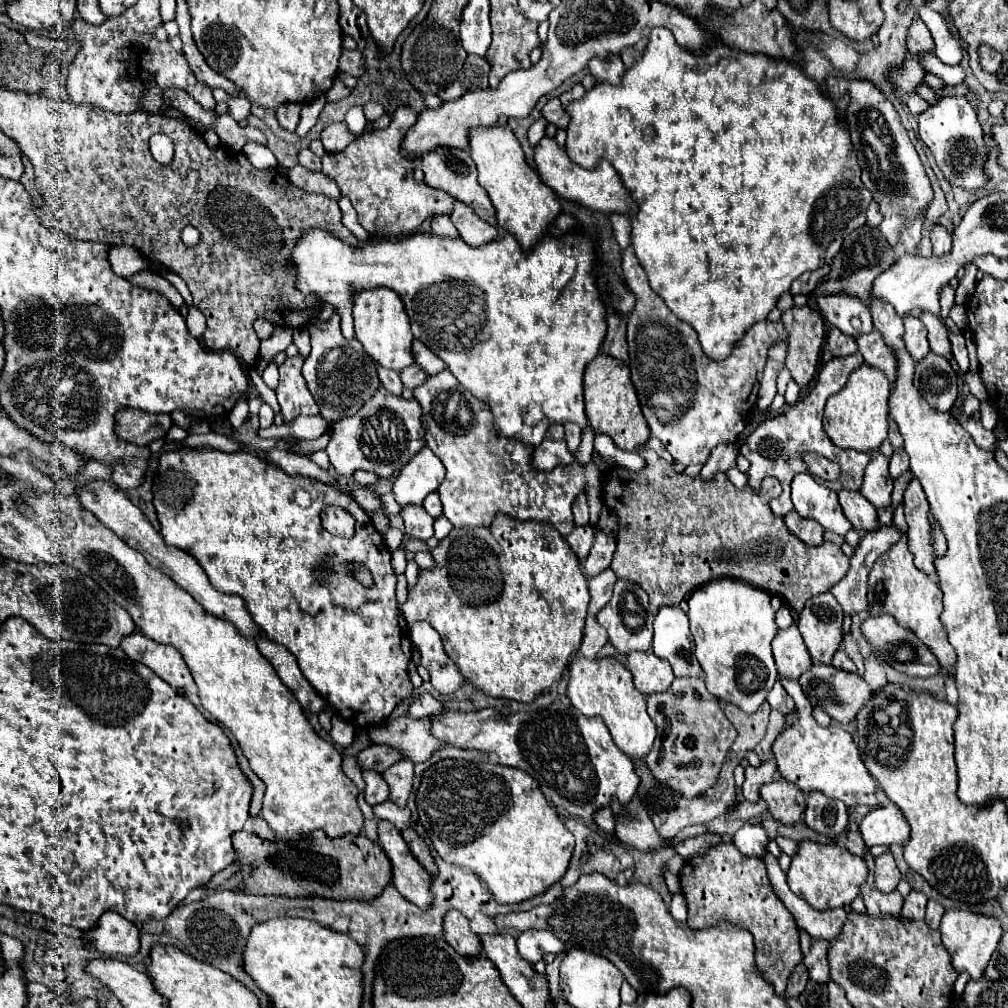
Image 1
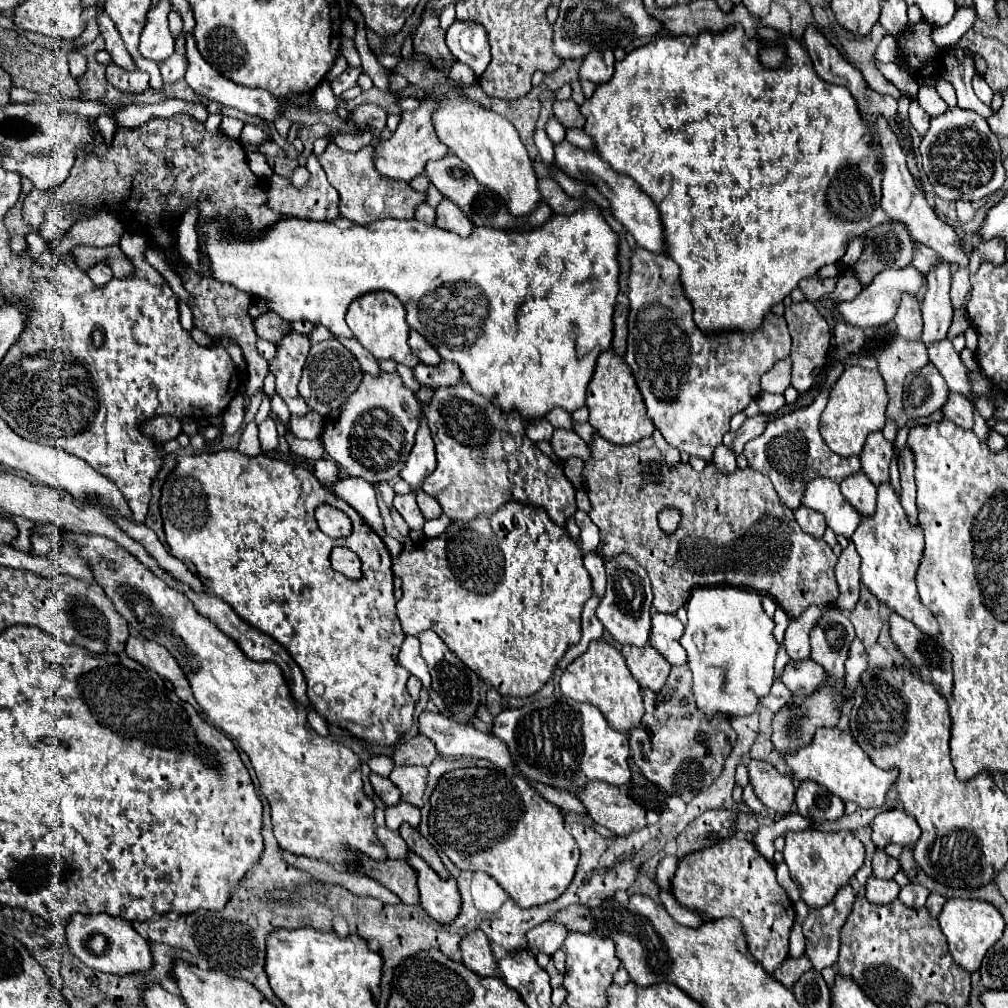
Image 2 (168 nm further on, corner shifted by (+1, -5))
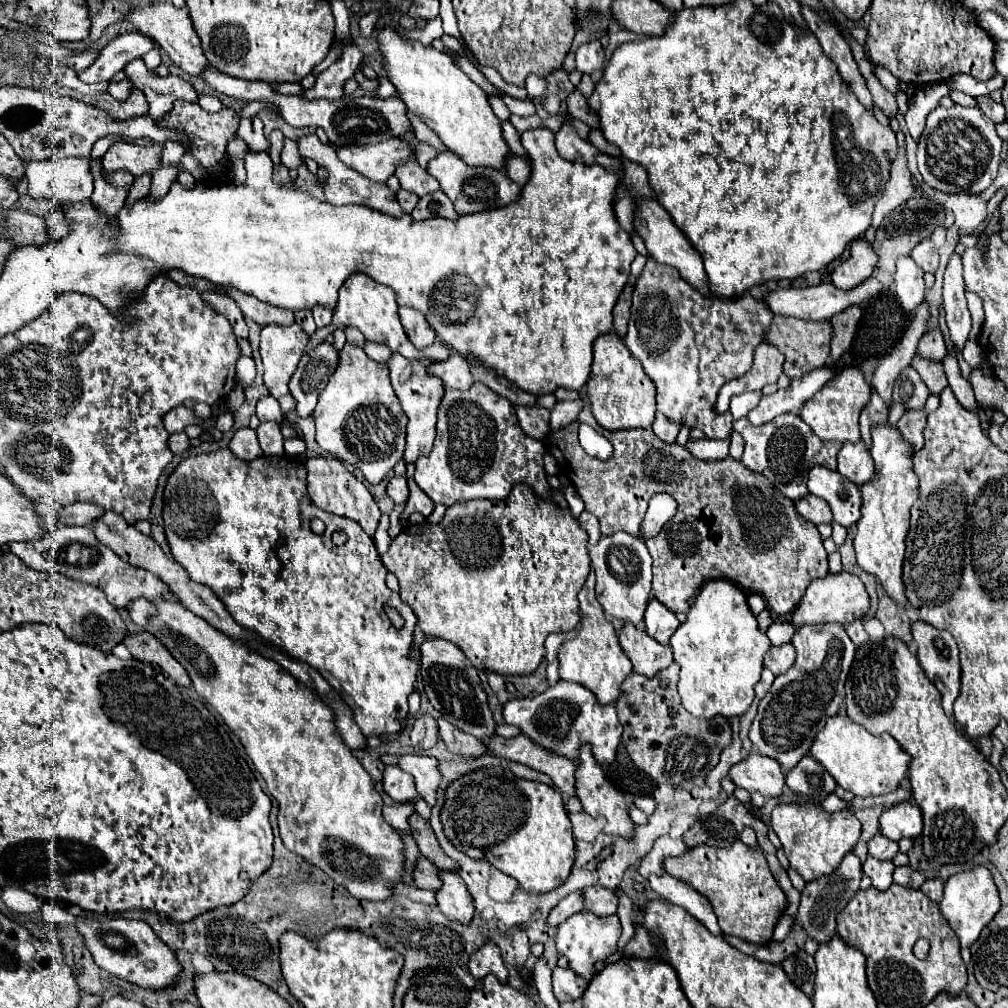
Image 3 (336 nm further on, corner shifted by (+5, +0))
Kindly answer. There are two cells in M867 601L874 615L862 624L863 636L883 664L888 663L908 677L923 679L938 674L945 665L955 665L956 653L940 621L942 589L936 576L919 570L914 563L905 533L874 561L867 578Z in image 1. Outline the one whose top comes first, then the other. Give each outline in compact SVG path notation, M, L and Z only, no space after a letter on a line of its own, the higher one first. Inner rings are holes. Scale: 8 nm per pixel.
M905 533L874 561L867 578L867 601L874 615L891 614L901 626L912 630L924 645L932 649L941 667L955 665L956 653L948 642L947 631L940 621L943 610L942 589L936 576L919 570L914 563L914 555L909 550Z
M891 614L870 615L861 626L863 636L871 644L873 655L879 657L883 664L888 663L900 673L908 677L928 678L941 671L940 661L937 656L924 645L912 630L905 629Z

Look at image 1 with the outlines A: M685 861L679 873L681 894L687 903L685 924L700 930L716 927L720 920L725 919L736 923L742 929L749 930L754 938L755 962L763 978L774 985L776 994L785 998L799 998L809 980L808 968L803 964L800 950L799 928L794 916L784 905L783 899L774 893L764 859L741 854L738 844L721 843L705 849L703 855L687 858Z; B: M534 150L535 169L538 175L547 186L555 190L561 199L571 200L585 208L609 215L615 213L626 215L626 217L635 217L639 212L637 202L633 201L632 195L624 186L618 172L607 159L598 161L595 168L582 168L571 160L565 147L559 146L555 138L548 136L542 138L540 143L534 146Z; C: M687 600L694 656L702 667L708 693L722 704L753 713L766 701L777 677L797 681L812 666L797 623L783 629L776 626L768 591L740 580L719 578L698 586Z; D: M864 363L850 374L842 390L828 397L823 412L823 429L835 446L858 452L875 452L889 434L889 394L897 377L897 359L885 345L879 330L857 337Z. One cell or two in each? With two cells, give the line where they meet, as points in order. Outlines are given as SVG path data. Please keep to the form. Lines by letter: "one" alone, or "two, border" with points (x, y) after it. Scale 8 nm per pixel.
A: two, border (802, 963), (797, 964), (789, 973), (783, 995)
B: one
C: two, border (779, 629), (772, 638), (770, 645), (776, 670), (780, 675)
D: two, border (864, 363), (877, 367), (891, 384)

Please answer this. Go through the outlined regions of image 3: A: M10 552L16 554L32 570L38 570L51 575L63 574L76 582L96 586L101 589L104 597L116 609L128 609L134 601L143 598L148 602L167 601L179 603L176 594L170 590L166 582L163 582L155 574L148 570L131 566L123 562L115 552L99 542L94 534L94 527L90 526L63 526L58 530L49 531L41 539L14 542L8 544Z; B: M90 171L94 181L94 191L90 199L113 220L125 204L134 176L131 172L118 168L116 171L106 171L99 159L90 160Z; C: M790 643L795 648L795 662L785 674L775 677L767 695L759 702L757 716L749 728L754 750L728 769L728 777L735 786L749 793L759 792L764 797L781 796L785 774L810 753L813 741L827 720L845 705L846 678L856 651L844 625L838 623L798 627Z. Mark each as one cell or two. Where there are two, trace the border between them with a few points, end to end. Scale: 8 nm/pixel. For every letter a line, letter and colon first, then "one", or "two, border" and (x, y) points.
A: one
B: two, border (101, 166), (99, 173), (107, 181), (117, 187), (120, 185), (129, 189)
C: two, border (754, 750), (762, 755), (772, 757), (785, 773)

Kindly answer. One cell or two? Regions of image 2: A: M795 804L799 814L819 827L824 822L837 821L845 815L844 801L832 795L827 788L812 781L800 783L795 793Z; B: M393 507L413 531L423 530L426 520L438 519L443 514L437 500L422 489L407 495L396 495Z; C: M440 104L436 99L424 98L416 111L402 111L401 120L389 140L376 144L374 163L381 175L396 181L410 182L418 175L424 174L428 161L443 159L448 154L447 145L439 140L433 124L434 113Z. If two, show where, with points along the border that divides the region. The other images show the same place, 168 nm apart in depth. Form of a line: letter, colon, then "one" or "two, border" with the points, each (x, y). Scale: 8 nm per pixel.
A: one
B: two, border (416, 492), (416, 504), (425, 520)
C: one

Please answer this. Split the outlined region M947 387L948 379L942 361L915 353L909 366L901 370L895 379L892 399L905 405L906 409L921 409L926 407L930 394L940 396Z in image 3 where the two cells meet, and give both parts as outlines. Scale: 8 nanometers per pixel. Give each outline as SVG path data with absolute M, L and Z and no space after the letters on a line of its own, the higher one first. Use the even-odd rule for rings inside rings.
M915 353L909 366L918 371L923 382L927 384L930 394L940 396L941 392L948 387L948 379L942 361L930 360L922 354Z
M912 366L901 370L895 379L892 393L893 402L905 405L906 409L921 409L926 407L929 397L930 390L917 370Z

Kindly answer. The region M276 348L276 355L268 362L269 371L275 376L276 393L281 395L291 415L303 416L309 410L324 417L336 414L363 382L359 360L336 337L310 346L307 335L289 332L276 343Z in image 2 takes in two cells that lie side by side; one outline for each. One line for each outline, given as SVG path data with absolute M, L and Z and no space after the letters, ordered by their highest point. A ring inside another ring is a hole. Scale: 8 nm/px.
M289 332L276 343L276 355L269 361L269 371L275 376L276 393L285 401L289 414L303 416L310 407L301 397L298 383L309 354L310 341L307 335Z
M338 338L326 339L326 341L310 346L306 363L303 366L298 390L305 399L310 410L320 413L321 416L336 414L350 399L350 396L363 382L364 371L361 370L359 360L355 358L350 348L344 347Z

